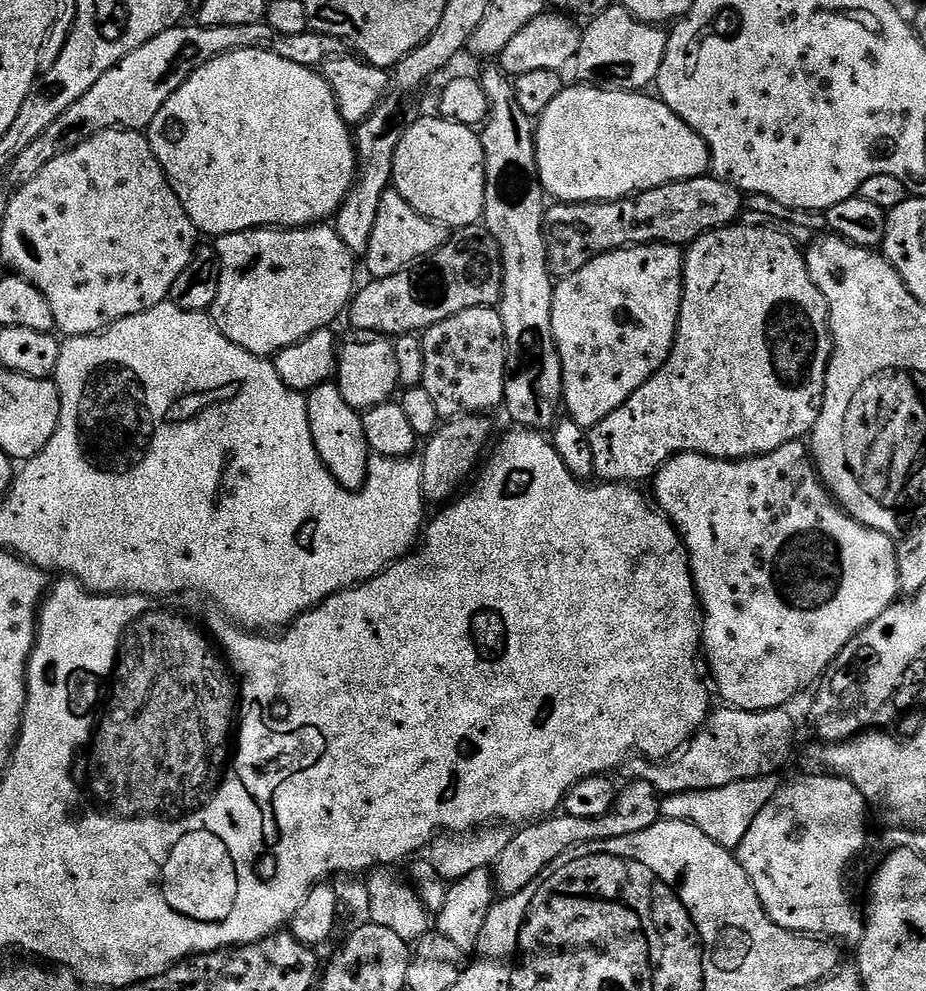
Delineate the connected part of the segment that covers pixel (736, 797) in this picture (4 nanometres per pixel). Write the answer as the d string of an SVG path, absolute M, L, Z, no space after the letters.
M775 775L752 777L730 783L714 789L700 789L693 792L665 795L660 802L660 815L665 820L677 820L698 826L706 838L718 842L722 847L735 850L746 838L746 830L754 818L758 818L758 810L774 798L778 781Z

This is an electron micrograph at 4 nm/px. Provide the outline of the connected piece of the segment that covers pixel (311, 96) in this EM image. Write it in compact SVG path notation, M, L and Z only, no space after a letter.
M239 48L233 52L222 54L208 64L201 64L177 87L168 97L167 102L158 110L154 122L146 130L148 145L154 150L164 173L168 175L174 194L182 202L186 214L192 220L197 233L204 232L209 238L225 236L231 232L245 232L248 228L275 226L285 230L290 228L306 228L319 225L327 218L335 217L341 204L348 196L348 191L358 175L356 145L349 125L345 124L336 108L336 99L323 75L315 68L298 66L298 62L286 62L286 58L278 58L278 54L267 52L261 48Z

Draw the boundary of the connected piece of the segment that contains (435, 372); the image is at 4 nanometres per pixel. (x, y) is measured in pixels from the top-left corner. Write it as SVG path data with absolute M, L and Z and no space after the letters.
M495 307L467 308L442 322L432 324L422 333L424 346L424 383L434 407L445 421L462 416L491 413L491 408L500 408L504 403L504 381L510 375L510 353L504 337L504 326Z

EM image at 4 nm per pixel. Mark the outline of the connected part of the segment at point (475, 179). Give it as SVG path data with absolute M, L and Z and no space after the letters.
M435 119L405 127L394 154L392 184L428 220L452 230L479 225L484 214L484 147L480 132L456 120Z

